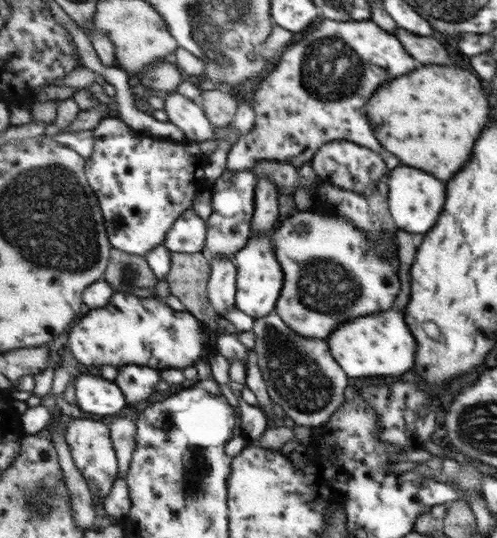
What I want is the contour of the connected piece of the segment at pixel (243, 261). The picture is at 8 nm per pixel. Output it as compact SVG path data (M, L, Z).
M270 234L250 235L248 242L233 255L235 273L236 309L253 318L264 317L276 310L276 301L280 297L283 275L275 258Z

